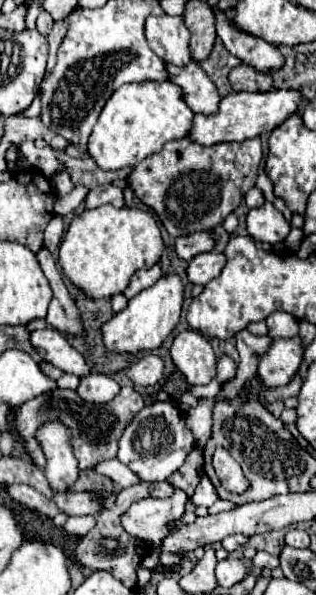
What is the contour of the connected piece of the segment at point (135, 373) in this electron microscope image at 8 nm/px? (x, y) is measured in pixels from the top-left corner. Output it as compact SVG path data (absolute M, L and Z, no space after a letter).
M146 353L138 363L124 369L136 385L154 385L164 371L164 361L158 355Z

